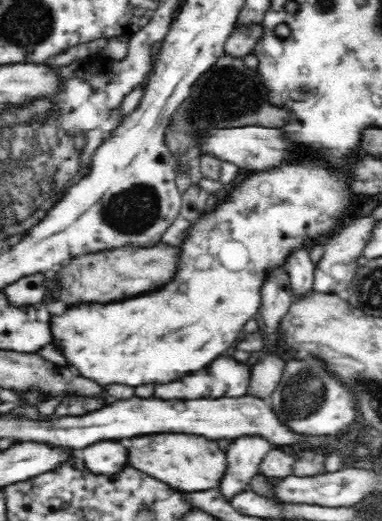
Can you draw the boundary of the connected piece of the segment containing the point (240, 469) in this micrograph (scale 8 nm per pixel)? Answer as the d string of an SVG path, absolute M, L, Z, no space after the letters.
M254 436L234 439L225 453L226 468L216 488L224 501L230 503L238 493L250 489L252 478L261 473L259 466L271 448L271 444Z

